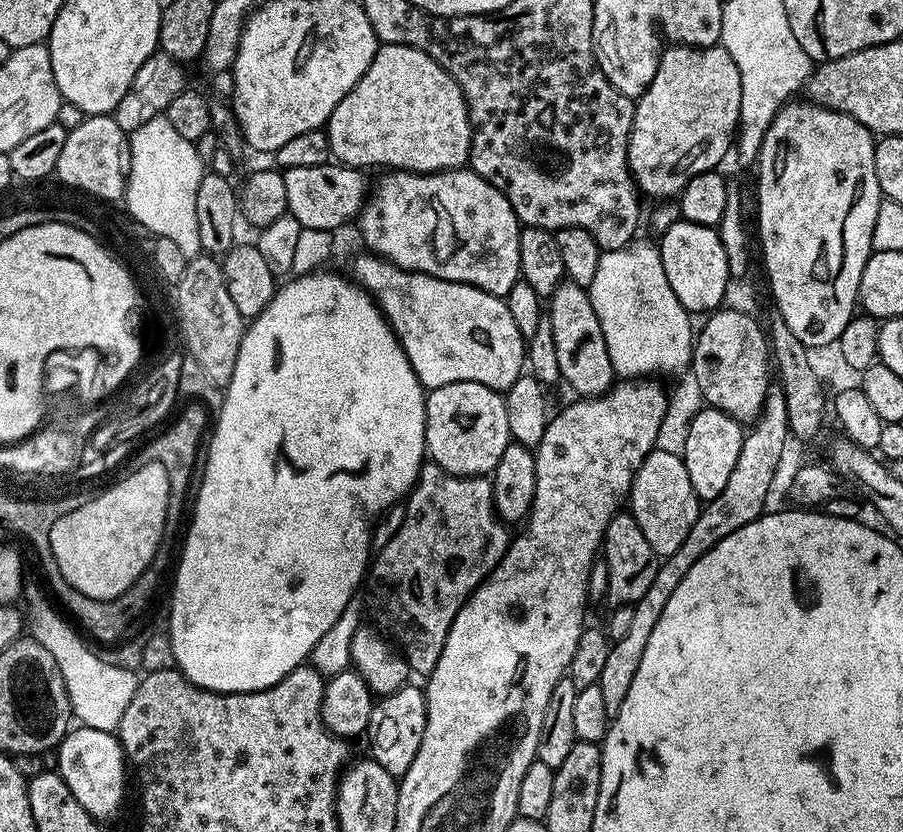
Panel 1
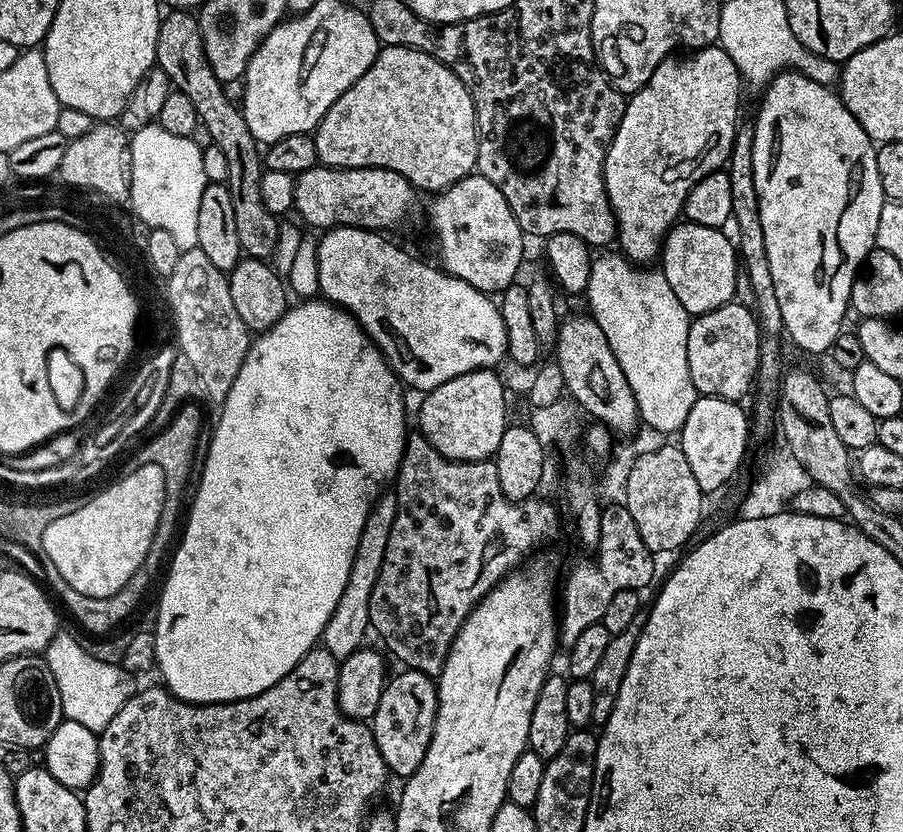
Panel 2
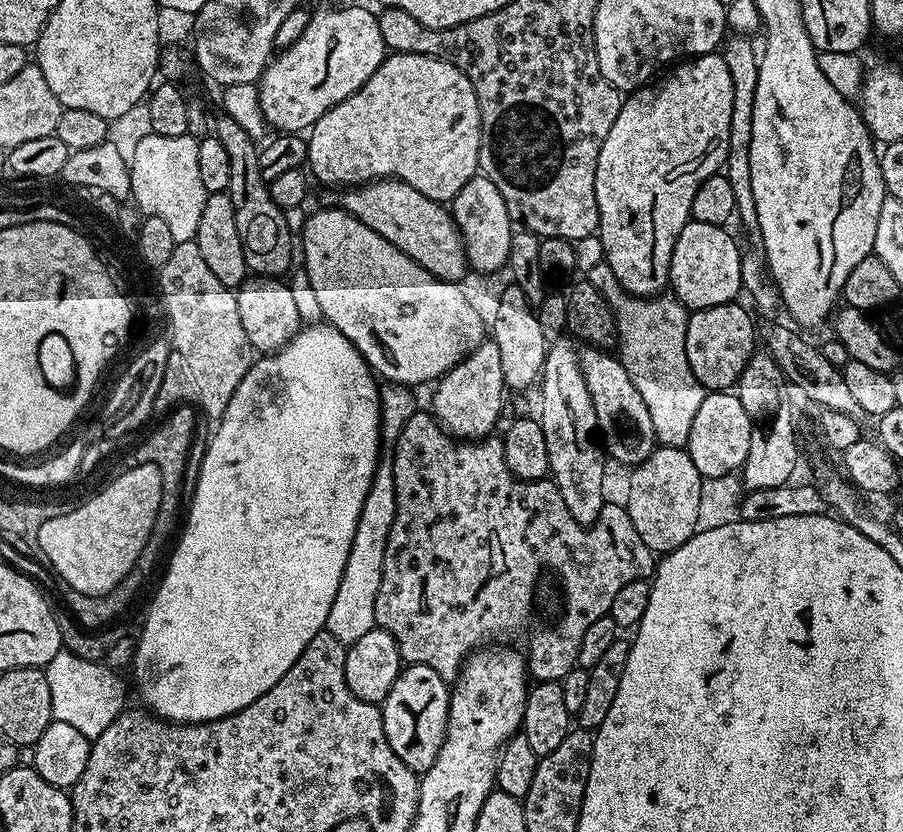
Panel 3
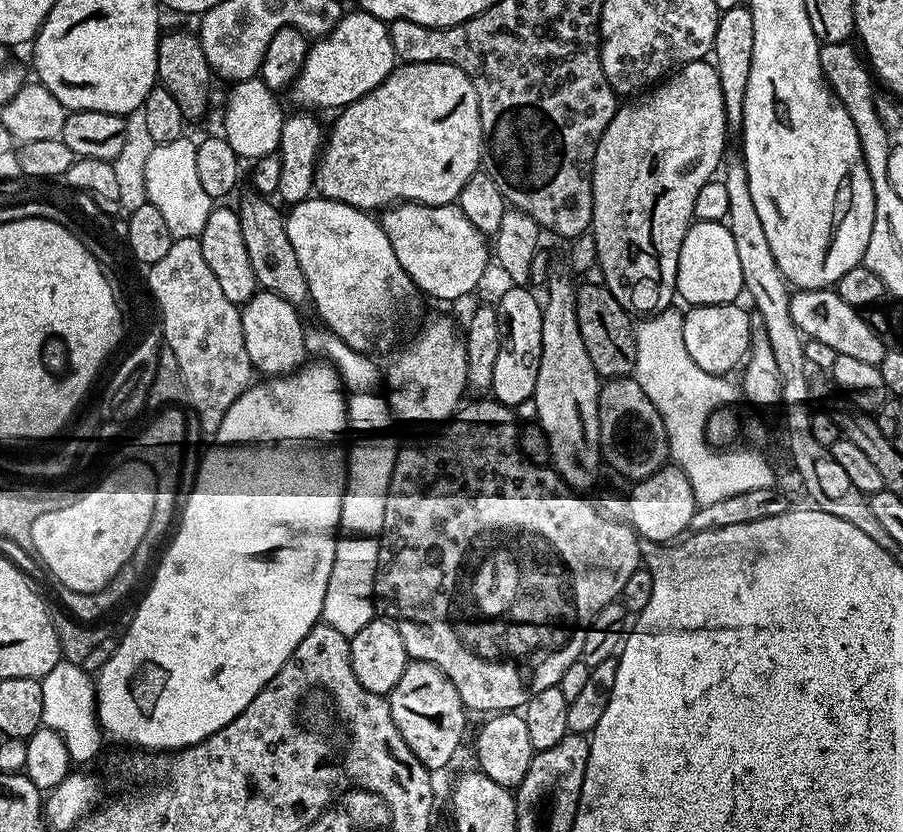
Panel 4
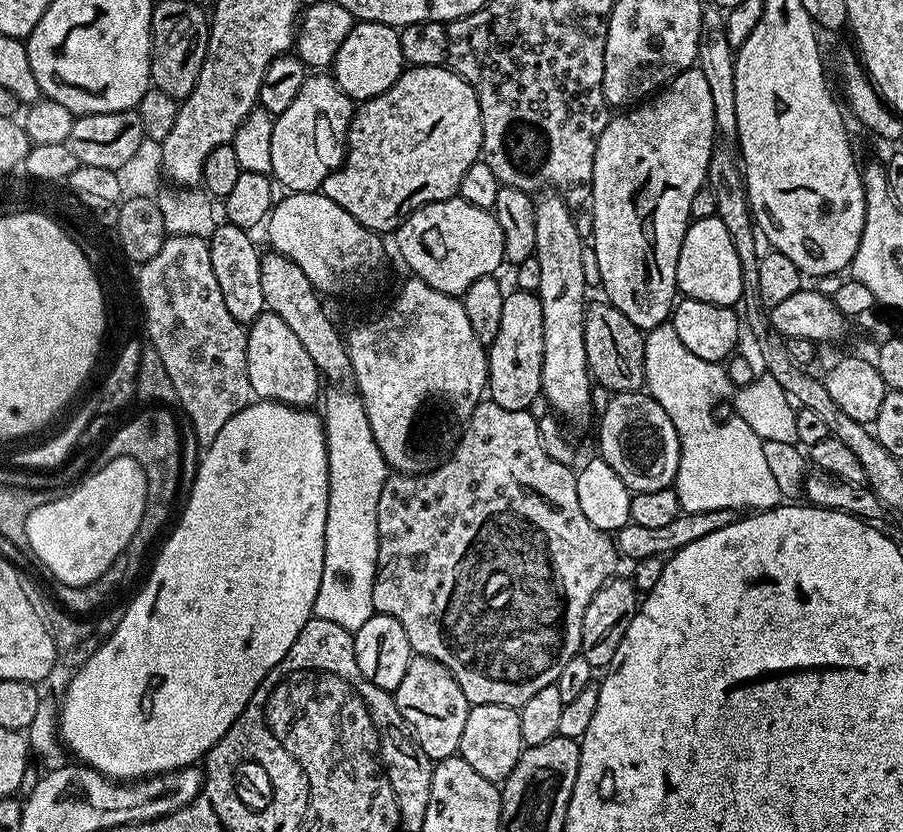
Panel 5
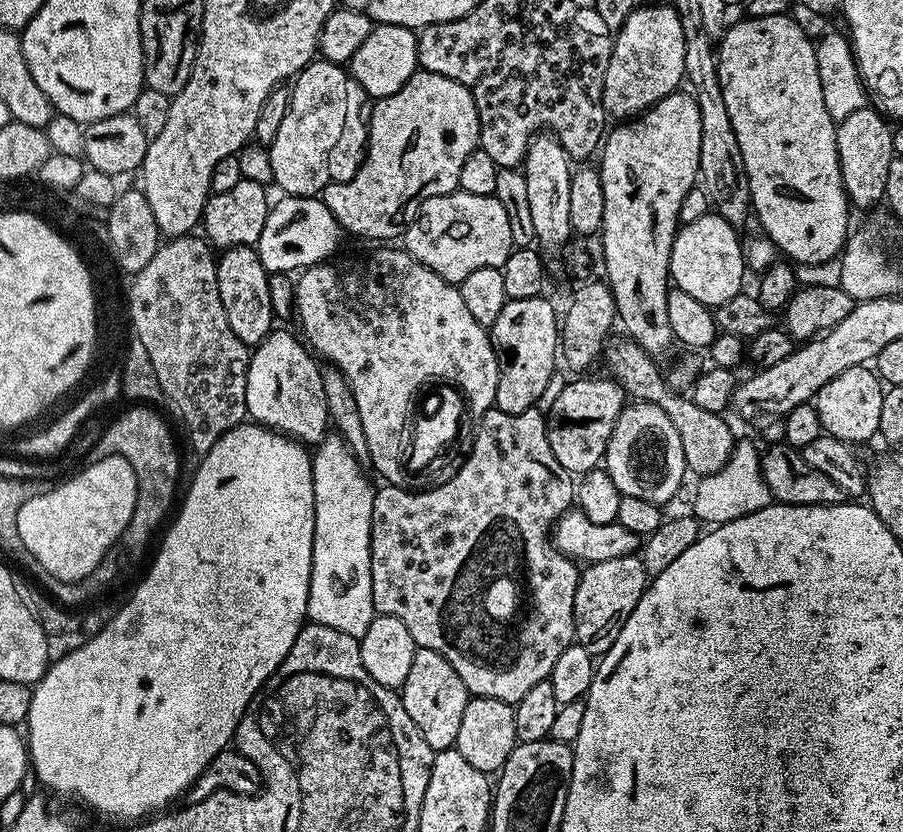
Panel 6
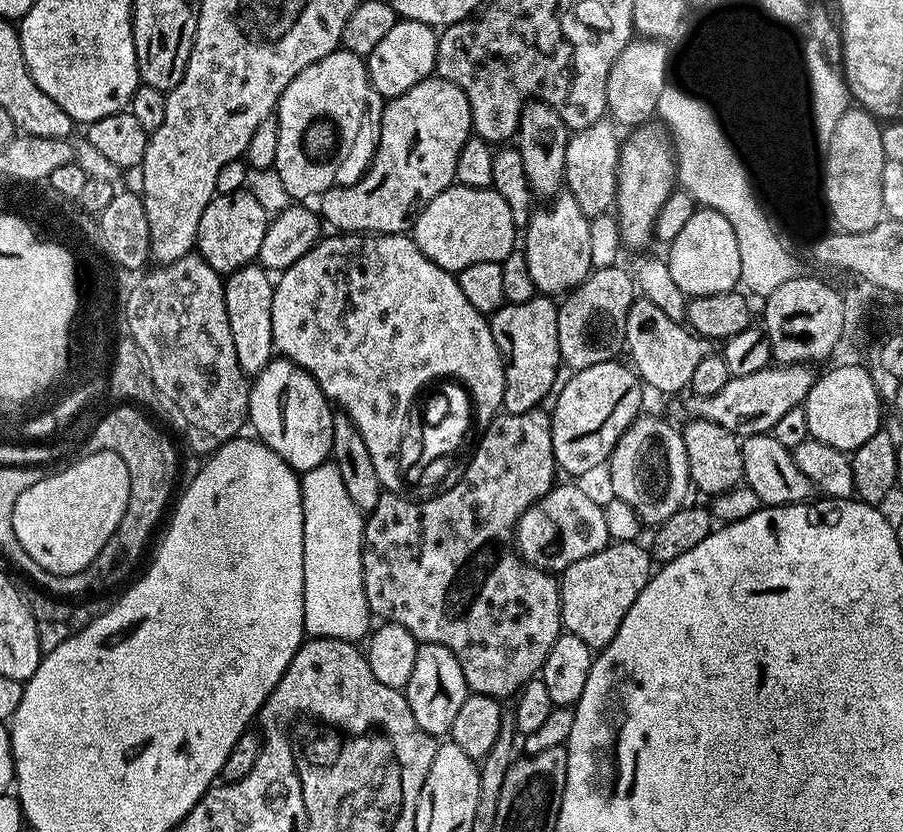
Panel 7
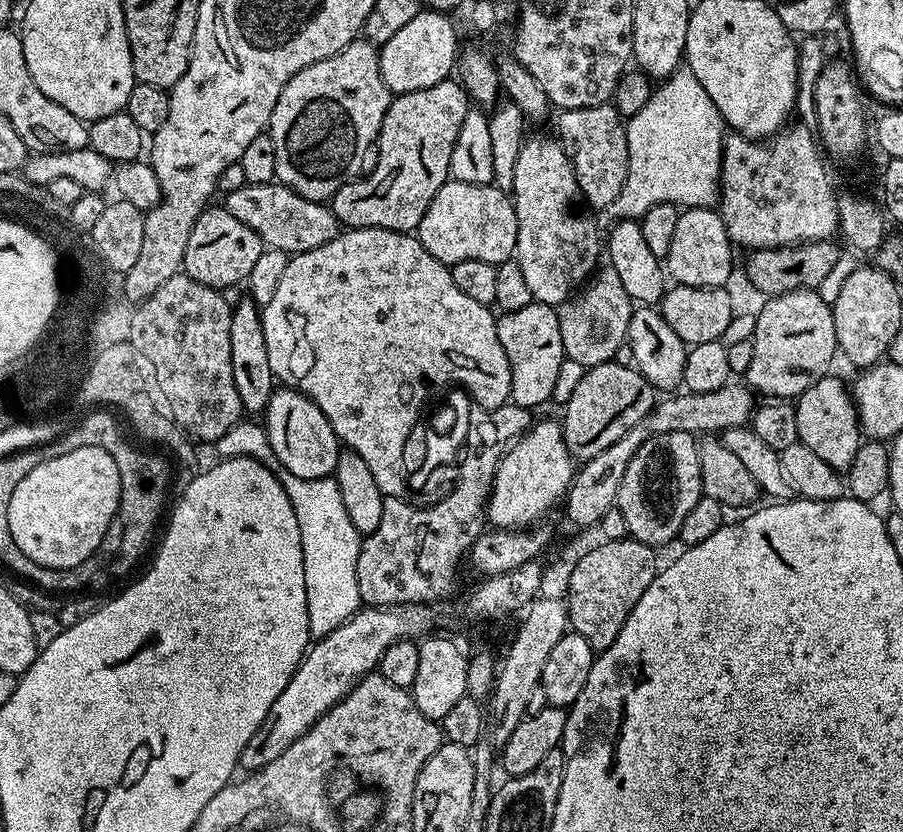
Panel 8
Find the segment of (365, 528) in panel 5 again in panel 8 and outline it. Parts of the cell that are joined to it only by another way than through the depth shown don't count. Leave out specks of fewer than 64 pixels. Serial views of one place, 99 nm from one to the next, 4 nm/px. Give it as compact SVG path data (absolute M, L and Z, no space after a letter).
M285 471L279 473L279 478L280 485L286 490L286 498L290 498L294 506L294 518L298 518L306 574L308 630L313 637L319 638L338 630L338 626L345 624L362 607L358 594L358 550L362 537L358 530L354 530L354 522L350 522L346 514L346 506L342 506L342 494L338 494L338 482L335 478L323 476L313 480L303 480Z

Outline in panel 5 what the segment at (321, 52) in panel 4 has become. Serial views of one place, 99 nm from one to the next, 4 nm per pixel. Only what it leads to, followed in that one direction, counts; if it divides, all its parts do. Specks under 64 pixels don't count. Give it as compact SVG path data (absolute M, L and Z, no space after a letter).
M362 20L353 23L350 34L346 34L346 42L338 46L338 54L332 63L330 75L351 100L363 102L390 90L390 86L394 86L405 67L399 31L390 24Z

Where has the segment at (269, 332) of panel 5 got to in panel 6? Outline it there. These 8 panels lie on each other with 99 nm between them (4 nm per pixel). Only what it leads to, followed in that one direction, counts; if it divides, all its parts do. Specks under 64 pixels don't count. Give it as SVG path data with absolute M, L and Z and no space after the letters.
M273 330L261 344L251 349L246 374L246 406L248 416L255 423L273 428L275 432L282 432L305 446L315 446L330 432L326 393L322 390L322 368L321 365L316 365L317 357L309 351L305 341L295 331L293 332Z

